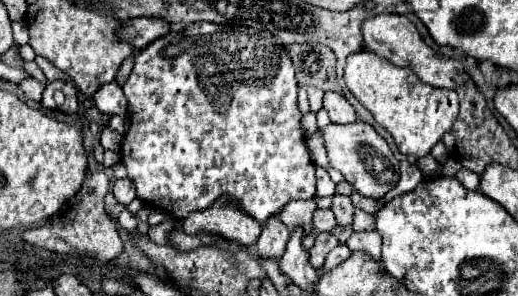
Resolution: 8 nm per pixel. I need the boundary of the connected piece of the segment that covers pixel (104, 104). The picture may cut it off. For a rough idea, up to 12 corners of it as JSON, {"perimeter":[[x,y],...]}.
{"perimeter":[[115,81],[105,83],[93,97],[107,115],[127,113],[127,99]]}

